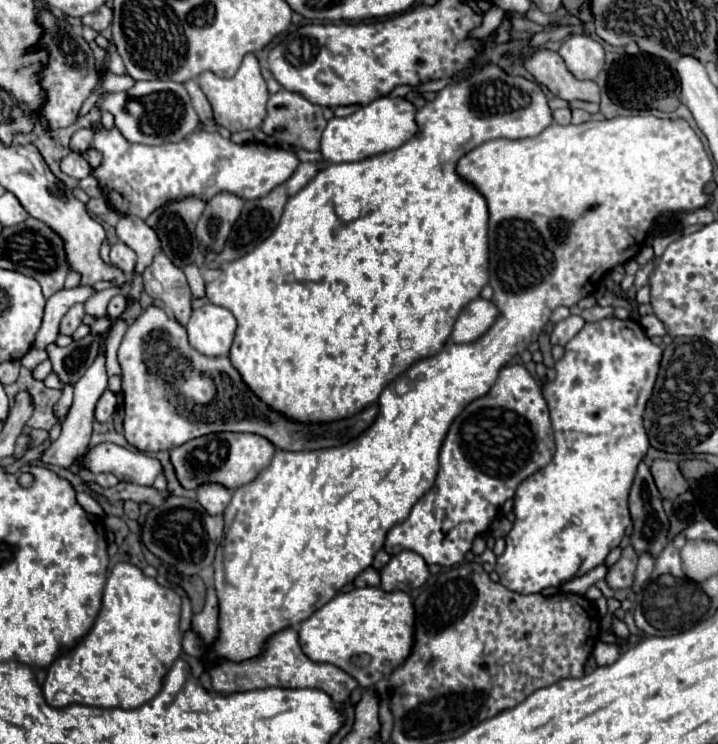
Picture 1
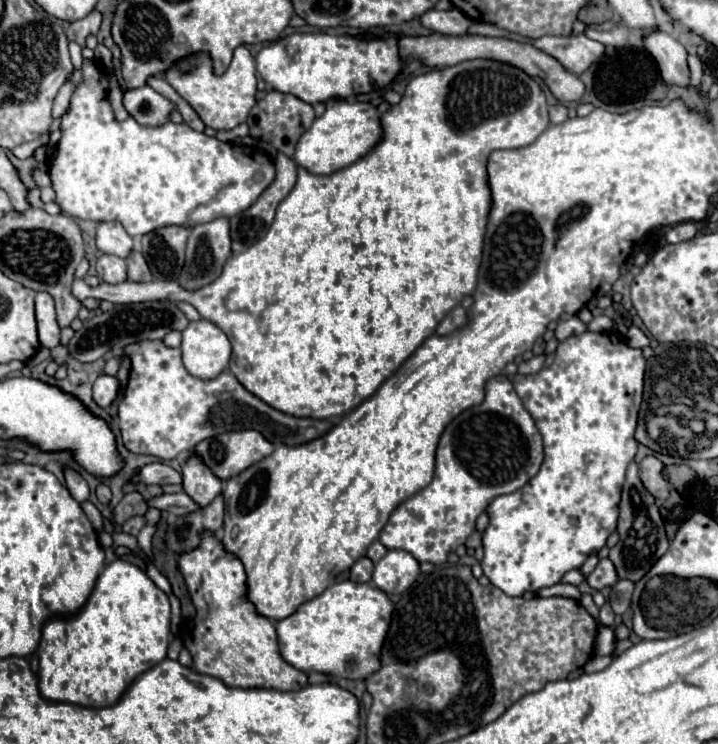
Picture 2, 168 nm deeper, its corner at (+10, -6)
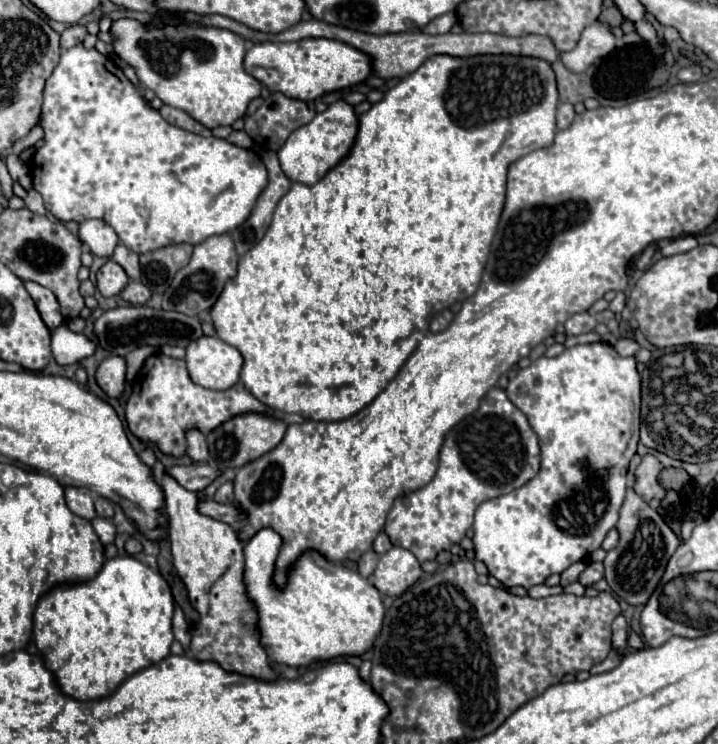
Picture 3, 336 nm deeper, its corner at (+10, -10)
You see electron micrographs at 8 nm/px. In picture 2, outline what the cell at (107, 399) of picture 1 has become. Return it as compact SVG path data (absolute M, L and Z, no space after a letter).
M100 375L94 381L94 401L100 407L108 407L116 399L118 387L120 387L120 383L114 375Z

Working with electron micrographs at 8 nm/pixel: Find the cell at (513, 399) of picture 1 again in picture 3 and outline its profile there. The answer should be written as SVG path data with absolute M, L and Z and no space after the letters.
M492 387L484 395L478 411L472 413L464 421L464 425L454 427L446 435L444 445L440 449L440 465L434 479L422 489L396 499L396 503L388 513L384 533L390 537L394 547L404 547L412 551L420 563L428 559L436 559L440 551L448 551L452 545L458 545L466 537L466 531L472 527L474 521L474 511L480 503L522 487L538 471L540 471L538 435L532 431L526 415L508 399L506 391L500 387Z

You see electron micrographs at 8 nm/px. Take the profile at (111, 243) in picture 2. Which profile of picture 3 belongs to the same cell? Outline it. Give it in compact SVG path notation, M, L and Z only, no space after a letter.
M88 219L80 223L80 241L90 247L90 251L98 257L112 257L112 251L120 243L116 231L100 219Z

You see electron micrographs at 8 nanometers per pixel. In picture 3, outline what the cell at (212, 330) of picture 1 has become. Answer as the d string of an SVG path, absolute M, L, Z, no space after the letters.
M202 335L186 347L186 367L196 385L206 389L228 389L238 381L242 355L216 335Z

